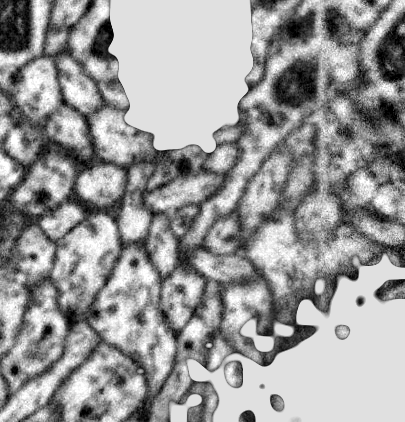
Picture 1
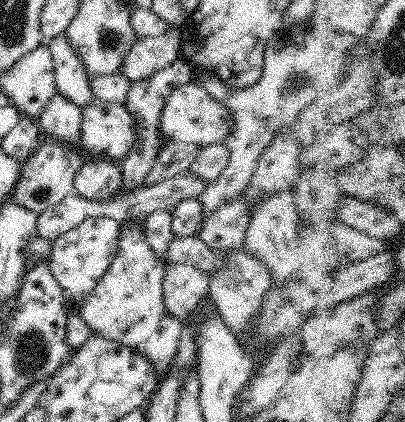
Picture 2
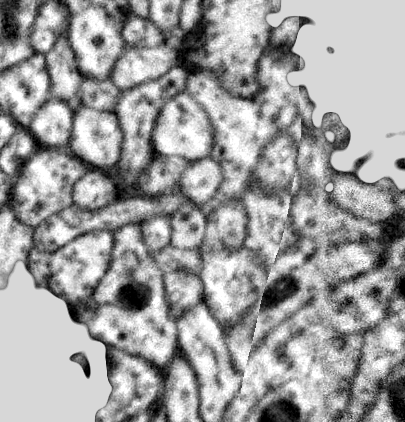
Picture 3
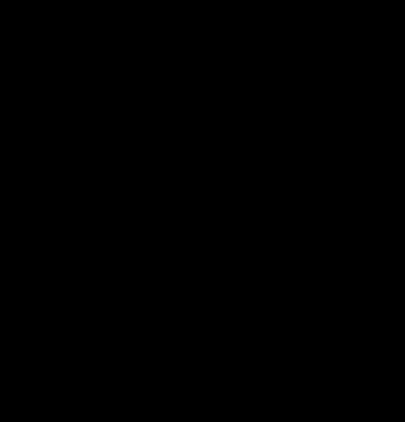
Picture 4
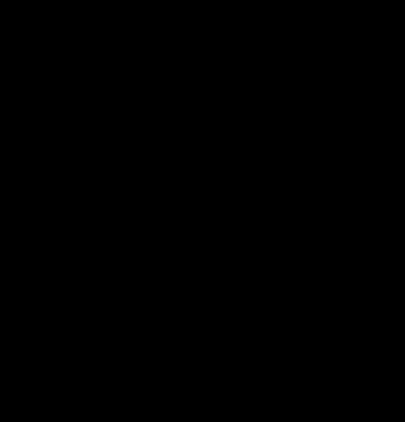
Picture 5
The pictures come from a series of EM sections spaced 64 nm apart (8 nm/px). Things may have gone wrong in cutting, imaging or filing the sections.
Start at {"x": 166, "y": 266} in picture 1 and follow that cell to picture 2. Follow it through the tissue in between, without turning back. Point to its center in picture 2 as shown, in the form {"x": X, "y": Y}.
{"x": 157, "y": 225}

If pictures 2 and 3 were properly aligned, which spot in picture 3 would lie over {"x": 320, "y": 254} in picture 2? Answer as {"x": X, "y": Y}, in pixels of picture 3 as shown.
{"x": 322, "y": 240}

